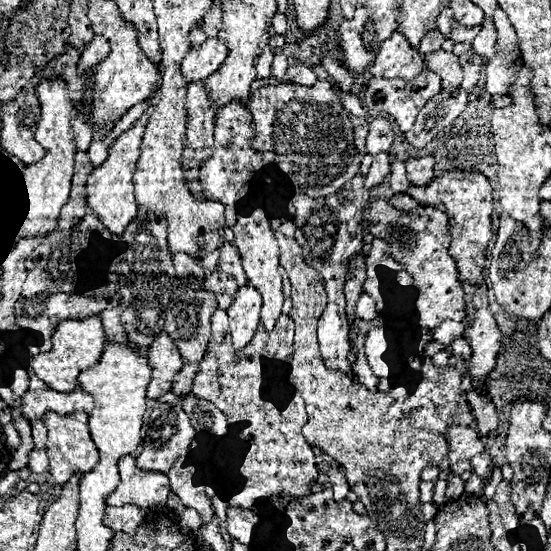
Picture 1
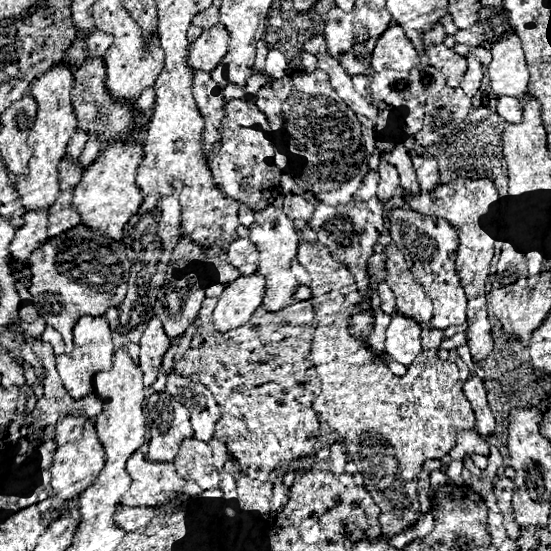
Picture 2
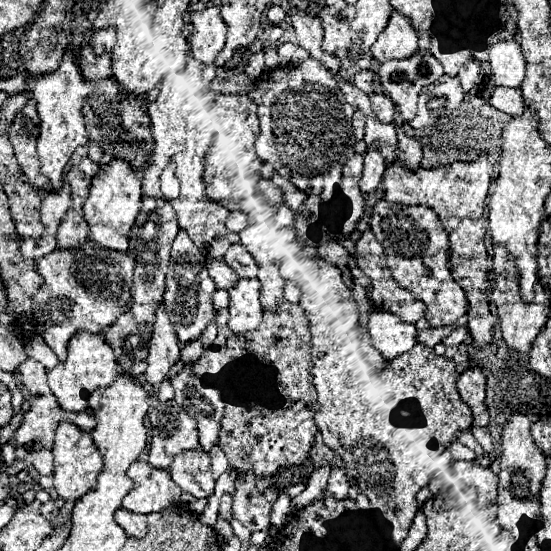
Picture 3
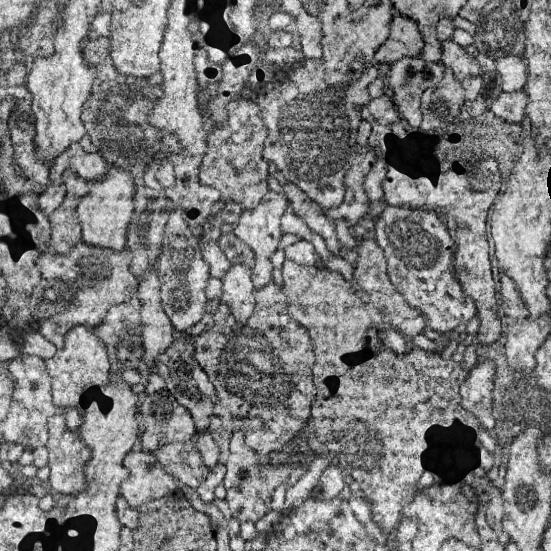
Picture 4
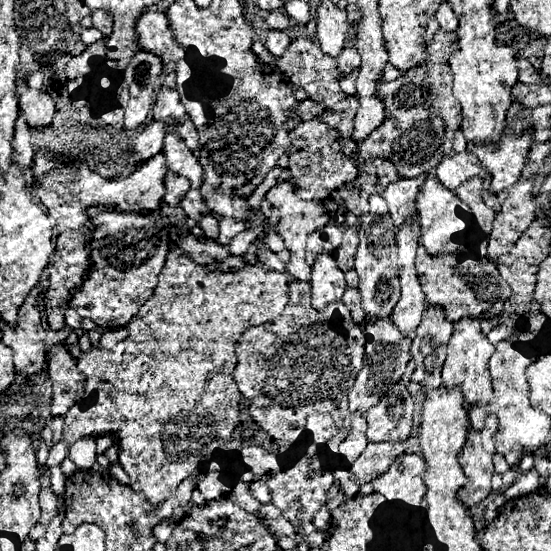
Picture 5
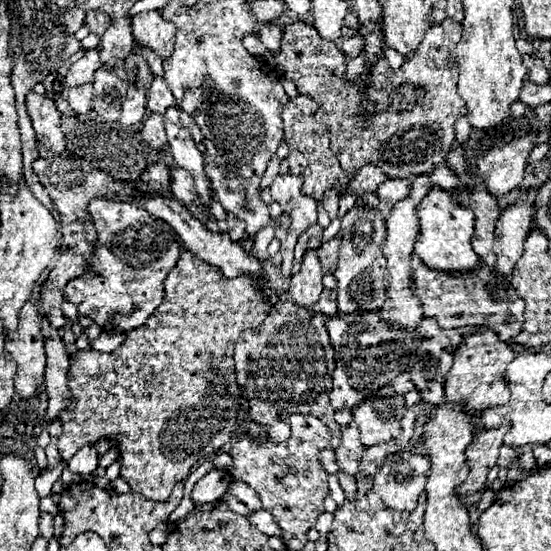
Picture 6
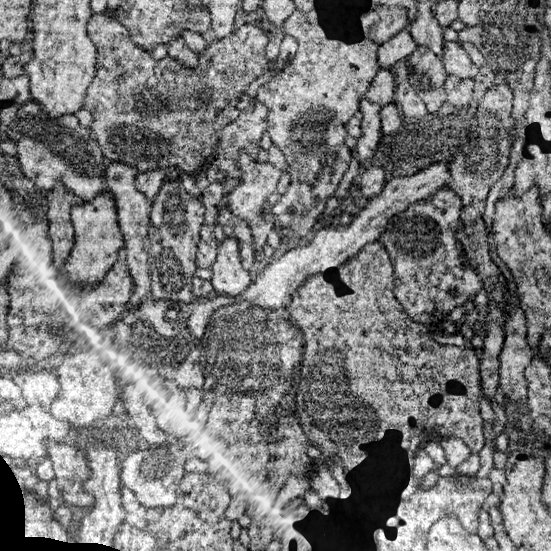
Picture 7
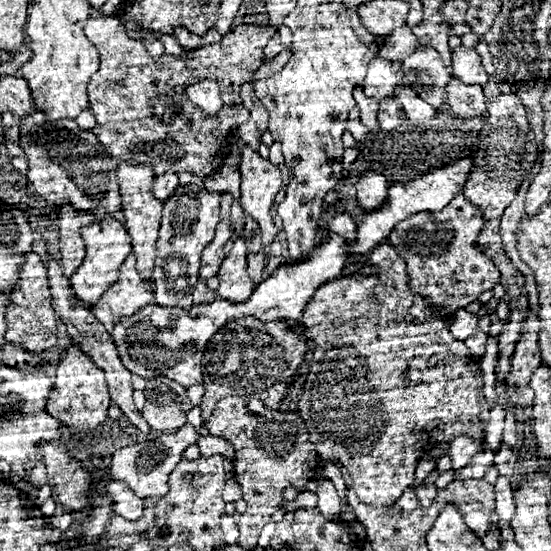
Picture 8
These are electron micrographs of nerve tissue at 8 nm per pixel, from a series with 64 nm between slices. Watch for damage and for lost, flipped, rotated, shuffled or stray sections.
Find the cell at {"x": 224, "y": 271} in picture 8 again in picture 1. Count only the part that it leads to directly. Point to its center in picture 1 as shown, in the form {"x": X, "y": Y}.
{"x": 244, "y": 319}

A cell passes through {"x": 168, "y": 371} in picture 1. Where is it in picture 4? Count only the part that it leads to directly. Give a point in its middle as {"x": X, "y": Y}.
{"x": 158, "y": 332}

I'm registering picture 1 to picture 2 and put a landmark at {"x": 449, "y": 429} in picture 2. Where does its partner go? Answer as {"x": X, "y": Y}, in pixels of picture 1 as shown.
{"x": 448, "y": 436}

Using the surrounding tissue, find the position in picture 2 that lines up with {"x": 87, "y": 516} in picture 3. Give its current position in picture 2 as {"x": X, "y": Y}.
{"x": 85, "y": 515}

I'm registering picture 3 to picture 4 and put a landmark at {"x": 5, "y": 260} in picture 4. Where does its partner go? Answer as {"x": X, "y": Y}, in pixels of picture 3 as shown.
{"x": 10, "y": 267}

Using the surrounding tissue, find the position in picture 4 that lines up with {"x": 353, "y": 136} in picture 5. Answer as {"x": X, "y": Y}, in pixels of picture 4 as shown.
{"x": 201, "y": 138}

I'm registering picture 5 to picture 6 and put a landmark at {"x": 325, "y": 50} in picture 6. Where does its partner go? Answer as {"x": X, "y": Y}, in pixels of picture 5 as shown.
{"x": 325, "y": 59}

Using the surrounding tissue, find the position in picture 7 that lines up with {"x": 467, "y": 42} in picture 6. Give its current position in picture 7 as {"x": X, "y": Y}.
{"x": 83, "y": 43}

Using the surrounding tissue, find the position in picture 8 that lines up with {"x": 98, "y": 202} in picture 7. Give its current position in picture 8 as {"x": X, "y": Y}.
{"x": 108, "y": 214}

